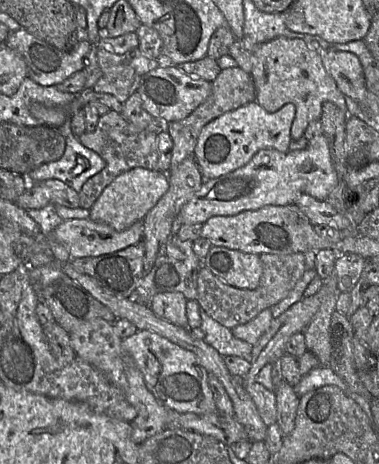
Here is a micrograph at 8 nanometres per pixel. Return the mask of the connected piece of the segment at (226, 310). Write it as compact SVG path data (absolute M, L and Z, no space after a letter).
M302 253L260 254L262 277L255 289L240 289L228 285L212 274L203 265L198 269L197 298L200 307L215 321L232 329L245 324L257 316L262 310L270 308L286 297L306 270L305 257Z

